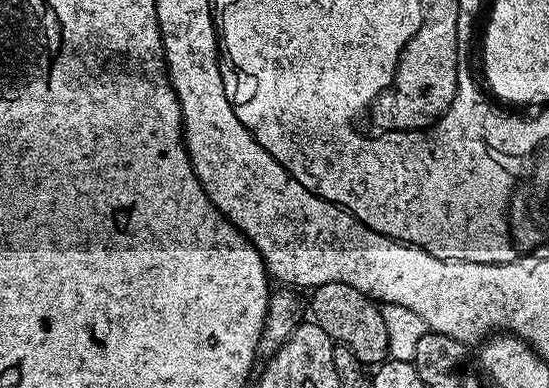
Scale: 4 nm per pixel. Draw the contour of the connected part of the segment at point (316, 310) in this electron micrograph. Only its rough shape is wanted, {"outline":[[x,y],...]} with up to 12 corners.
{"outline":[[347,283],[313,288],[312,321],[364,365],[386,362],[381,306]]}

